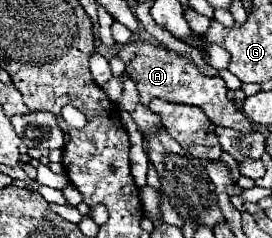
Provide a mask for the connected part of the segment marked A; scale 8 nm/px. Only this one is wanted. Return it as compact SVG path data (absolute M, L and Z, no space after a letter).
M144 41L126 43L118 51L118 57L126 65L126 75L136 83L142 105L148 105L154 97L174 101L174 103L198 105L206 113L206 117L216 125L232 127L240 133L250 133L254 129L252 123L238 111L234 101L228 99L228 95L226 95L228 89L226 89L222 77L202 75L198 71L198 67L194 63L190 63L186 57L180 57L178 53L174 53L170 49L164 49L164 47L158 47L152 43L144 43Z

